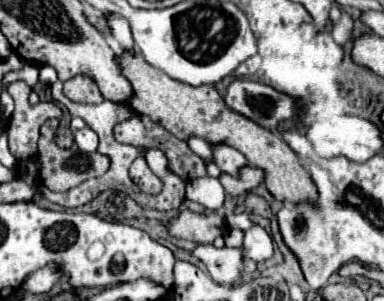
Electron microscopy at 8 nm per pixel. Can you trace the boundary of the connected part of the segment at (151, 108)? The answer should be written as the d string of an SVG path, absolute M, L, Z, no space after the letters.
M119 55L117 57L121 73L129 79L133 87L133 95L129 99L129 105L135 113L149 117L151 121L163 125L167 131L171 131L179 139L187 139L189 135L203 137L207 143L227 143L241 151L249 165L261 167L265 175L265 185L271 191L275 199L281 203L315 203L319 197L319 191L315 191L315 183L311 183L311 177L307 175L307 169L299 163L299 157L287 143L283 143L283 137L277 133L263 129L255 121L231 111L225 103L223 97L217 93L213 85L199 85L191 87L185 83L179 83L171 79L167 73L159 71L157 67L151 67L143 55Z

